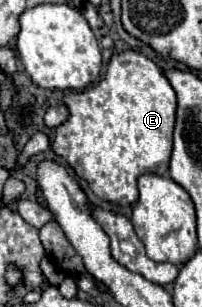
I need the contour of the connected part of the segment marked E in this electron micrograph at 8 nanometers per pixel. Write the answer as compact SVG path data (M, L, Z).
M137 51L113 53L107 73L103 81L91 85L83 91L75 91L65 95L63 103L69 107L69 119L57 127L53 149L61 155L73 171L83 177L91 191L115 205L133 205L137 201L137 179L145 173L165 175L169 169L169 157L173 149L173 125L175 125L175 109L177 97L173 87L169 85L163 71L145 55Z

